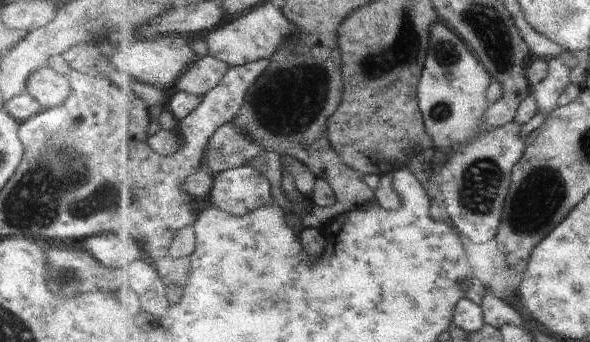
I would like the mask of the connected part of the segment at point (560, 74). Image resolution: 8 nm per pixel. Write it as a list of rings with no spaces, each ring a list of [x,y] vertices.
[[[562,57],[551,59],[549,65],[551,67],[548,76],[540,84],[532,86],[532,95],[537,101],[537,113],[542,111],[548,113],[548,116],[552,116],[559,107],[558,102],[560,102],[562,91],[570,86],[572,69],[564,64]]]

